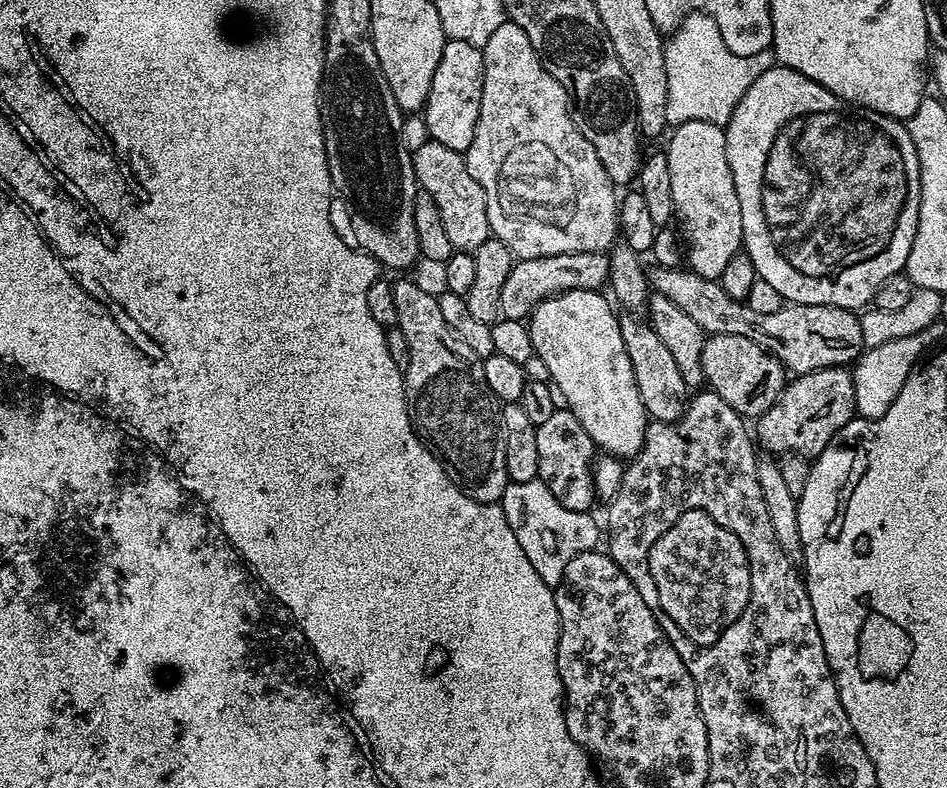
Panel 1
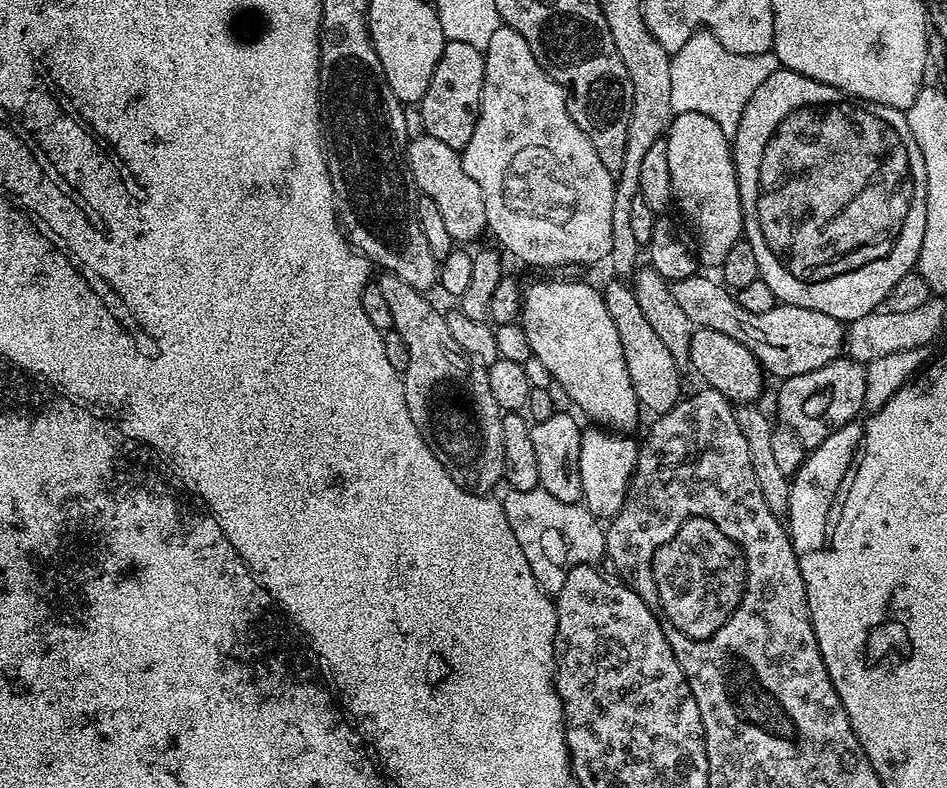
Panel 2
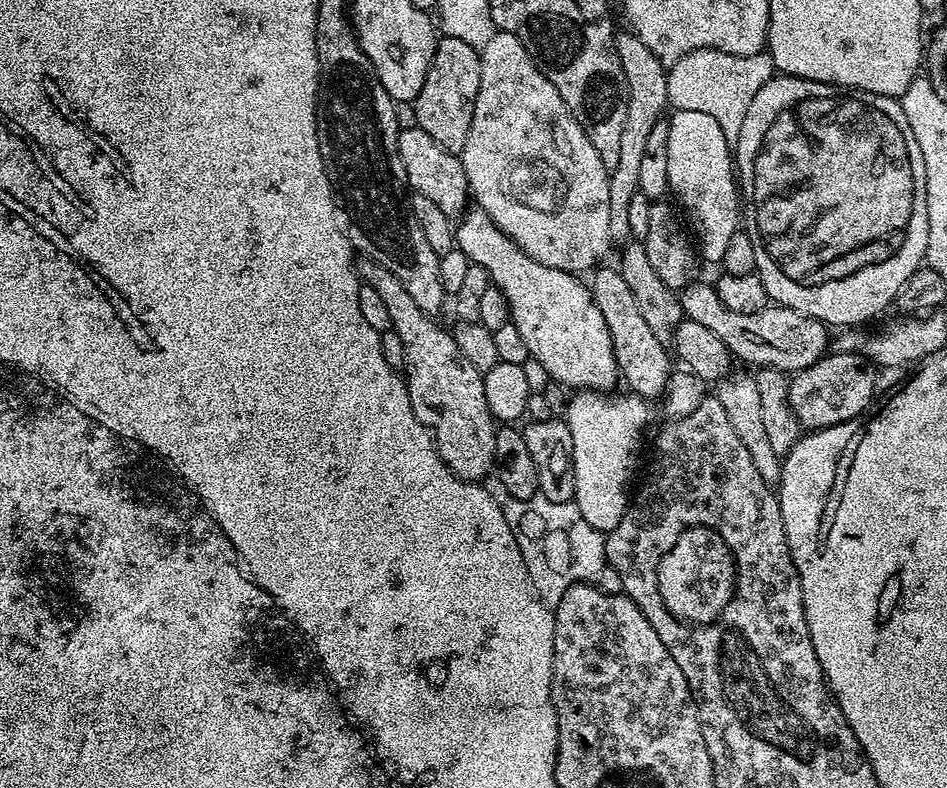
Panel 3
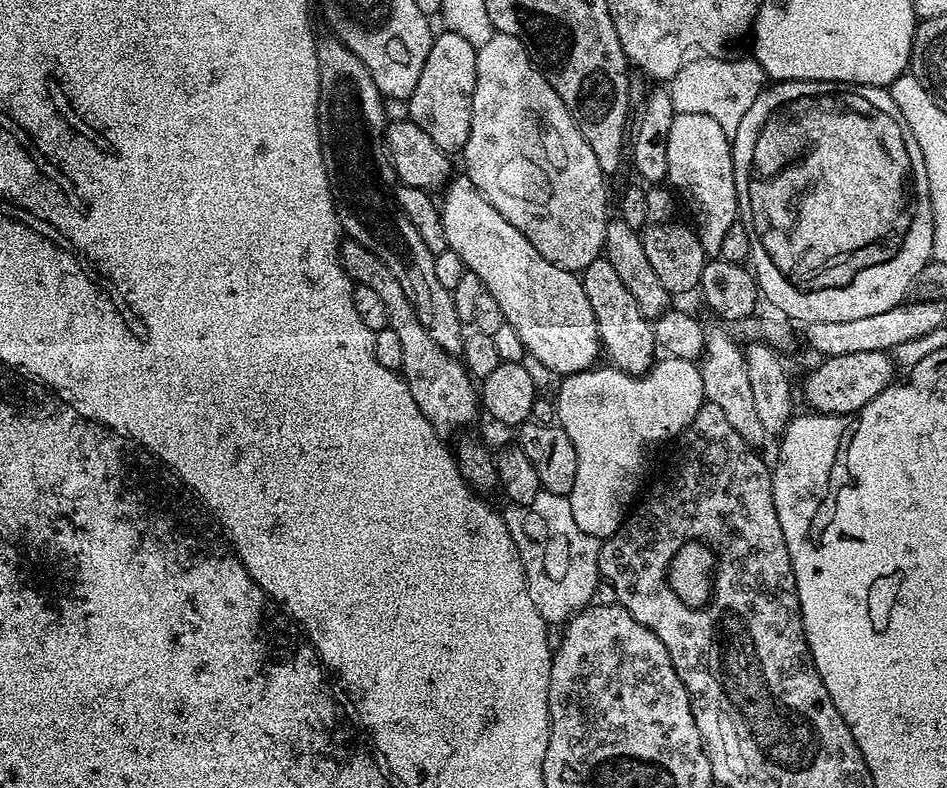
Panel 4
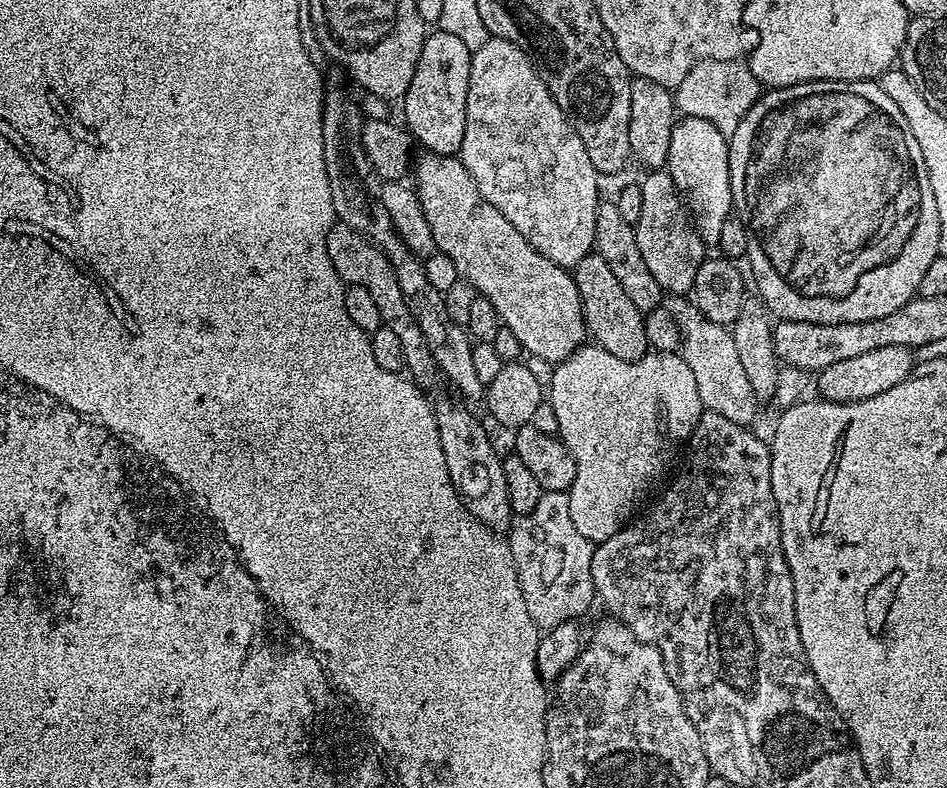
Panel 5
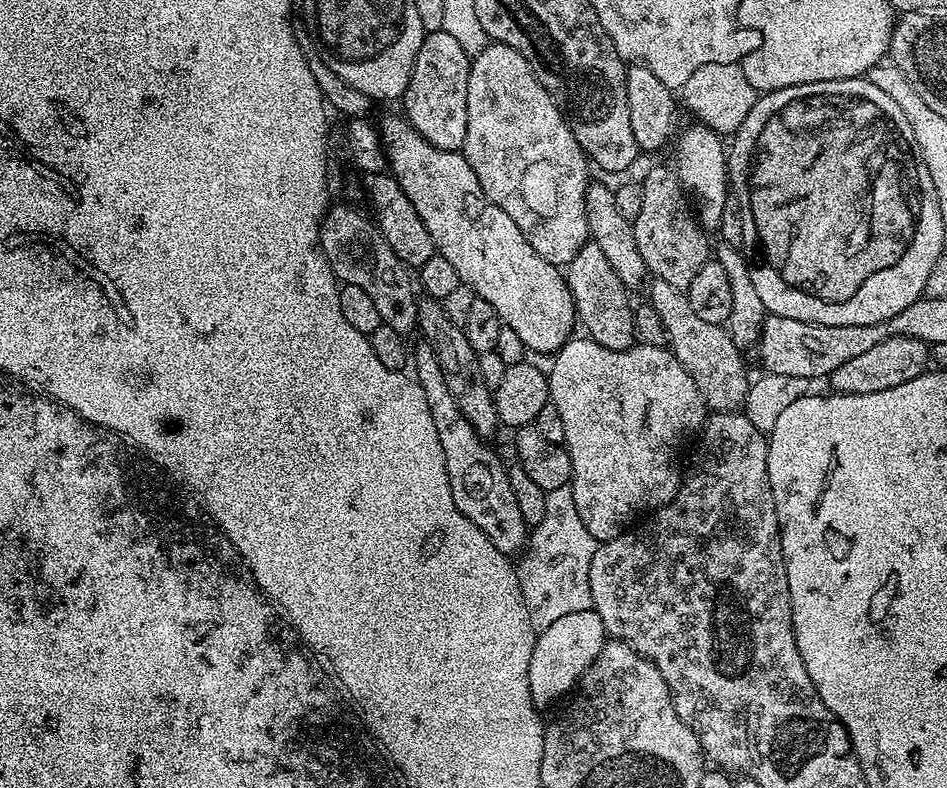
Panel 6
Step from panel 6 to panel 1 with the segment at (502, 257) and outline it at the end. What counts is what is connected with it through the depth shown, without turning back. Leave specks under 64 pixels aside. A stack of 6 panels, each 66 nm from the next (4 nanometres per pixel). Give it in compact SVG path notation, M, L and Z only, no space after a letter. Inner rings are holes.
M570 290L543 300L533 310L526 323L530 330L530 342L535 359L540 359L544 363L544 368L548 371L547 379L554 385L559 399L568 411L574 414L574 418L582 422L586 434L590 434L597 449L609 456L631 458L642 450L650 417L642 406L638 382L634 382L634 370L630 366L630 354L626 354L626 346L622 342L620 316L612 313L611 307L613 308L613 305L603 291Z

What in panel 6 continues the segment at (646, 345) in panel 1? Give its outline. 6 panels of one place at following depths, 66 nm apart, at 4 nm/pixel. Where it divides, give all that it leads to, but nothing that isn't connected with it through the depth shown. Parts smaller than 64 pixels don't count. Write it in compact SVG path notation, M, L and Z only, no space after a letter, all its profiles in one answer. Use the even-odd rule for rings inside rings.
M586 243L582 246L582 250L578 250L578 254L574 254L574 258L566 265L566 279L568 281L568 289L572 291L572 301L576 307L576 314L579 323L584 324L587 335L594 342L598 342L598 346L606 346L606 350L626 350L637 343L636 327L634 326L634 304L628 301L630 296L629 289L624 287L622 278L618 278L618 274L614 274L614 270L610 266L610 261L602 255L602 250L598 250L598 246L594 243Z

